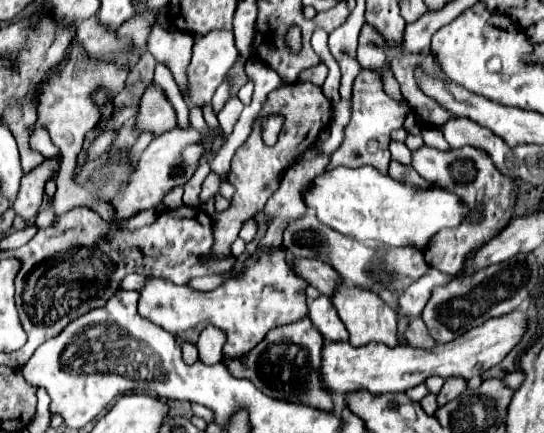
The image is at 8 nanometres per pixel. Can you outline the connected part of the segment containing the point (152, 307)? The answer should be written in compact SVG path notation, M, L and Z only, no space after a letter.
M265 246L257 248L243 262L243 272L231 276L211 292L197 292L187 286L169 284L169 280L151 278L145 288L139 290L139 314L171 334L181 334L189 326L207 320L225 332L227 340L223 346L223 356L233 360L251 352L271 328L303 320L309 312L305 288L307 280L301 280L301 276L291 268L285 246Z

